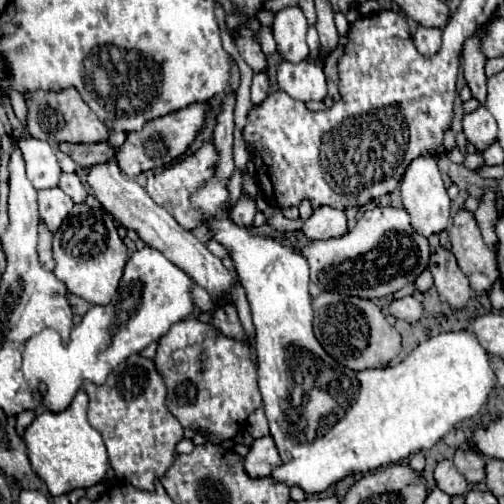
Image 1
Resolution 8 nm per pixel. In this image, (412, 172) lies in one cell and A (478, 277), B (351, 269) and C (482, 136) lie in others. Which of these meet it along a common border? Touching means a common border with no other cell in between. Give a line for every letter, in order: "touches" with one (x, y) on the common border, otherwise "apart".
A: touches (450, 220)
B: touches (412, 226)
C: apart

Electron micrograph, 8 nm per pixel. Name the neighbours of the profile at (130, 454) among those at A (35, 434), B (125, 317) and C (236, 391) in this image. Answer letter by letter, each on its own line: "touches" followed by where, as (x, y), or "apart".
A: touches (96, 428)
B: touches (109, 372)
C: touches (166, 394)

